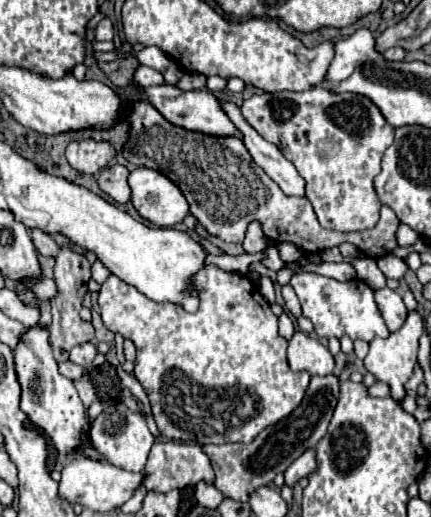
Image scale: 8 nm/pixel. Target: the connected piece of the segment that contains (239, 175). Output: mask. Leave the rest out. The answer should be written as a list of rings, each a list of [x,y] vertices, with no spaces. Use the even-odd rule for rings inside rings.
[[[144,101],[134,103],[134,111],[126,117],[130,121],[130,139],[124,145],[124,157],[136,167],[158,169],[168,179],[172,179],[184,191],[184,197],[190,203],[190,213],[208,229],[208,233],[224,241],[242,243],[246,225],[256,219],[262,221],[268,239],[276,243],[294,243],[306,253],[322,253],[324,249],[330,249],[344,241],[354,243],[366,257],[372,259],[384,257],[386,253],[396,249],[394,233],[400,221],[388,205],[382,205],[380,221],[372,229],[354,233],[324,229],[316,219],[312,203],[306,197],[284,195],[280,187],[276,187],[276,183],[272,183],[272,179],[268,179],[268,175],[264,175],[264,171],[252,161],[248,149],[240,139],[216,139],[210,135],[184,131],[182,127],[168,123],[150,103]],[[210,165],[214,167],[212,175],[218,175],[218,195],[214,195],[216,185],[210,175]]]

